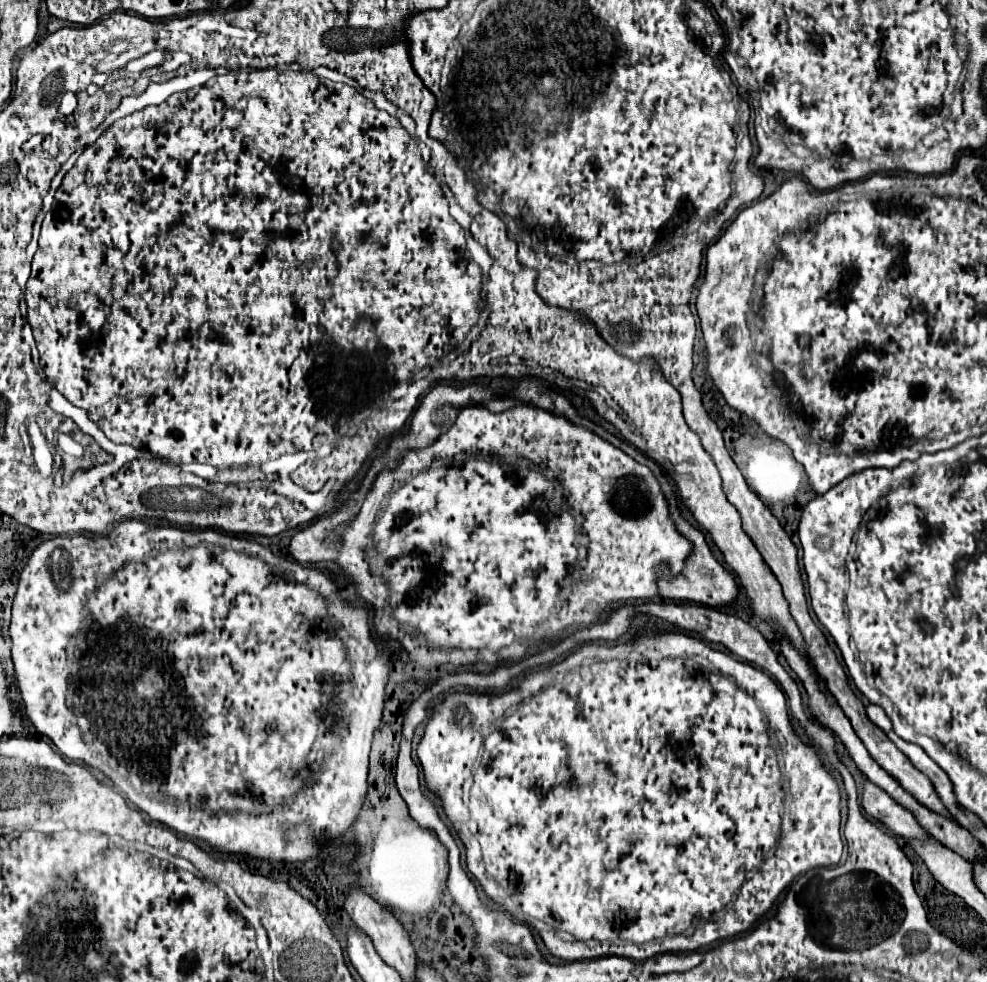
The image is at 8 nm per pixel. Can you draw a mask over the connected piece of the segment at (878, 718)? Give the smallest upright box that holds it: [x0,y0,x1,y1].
[867,705,891,733]

